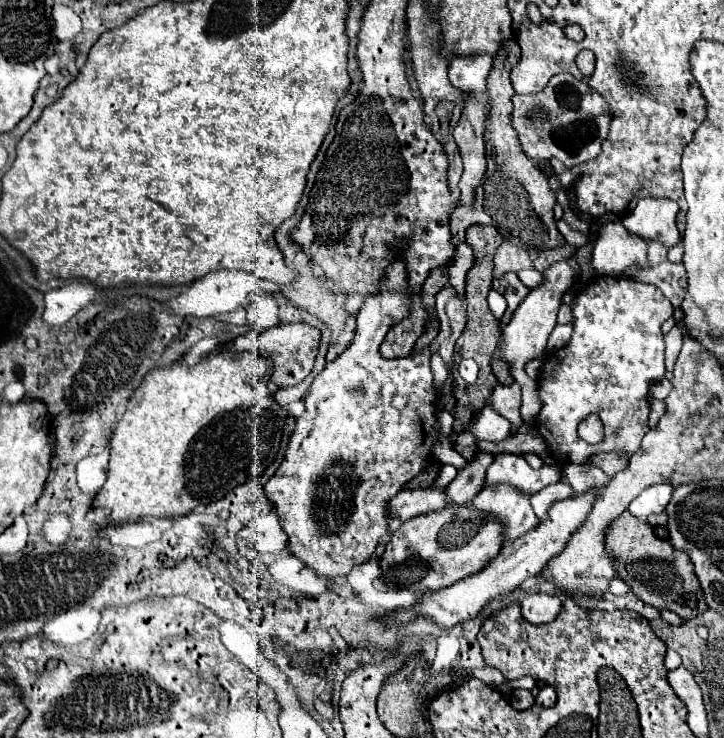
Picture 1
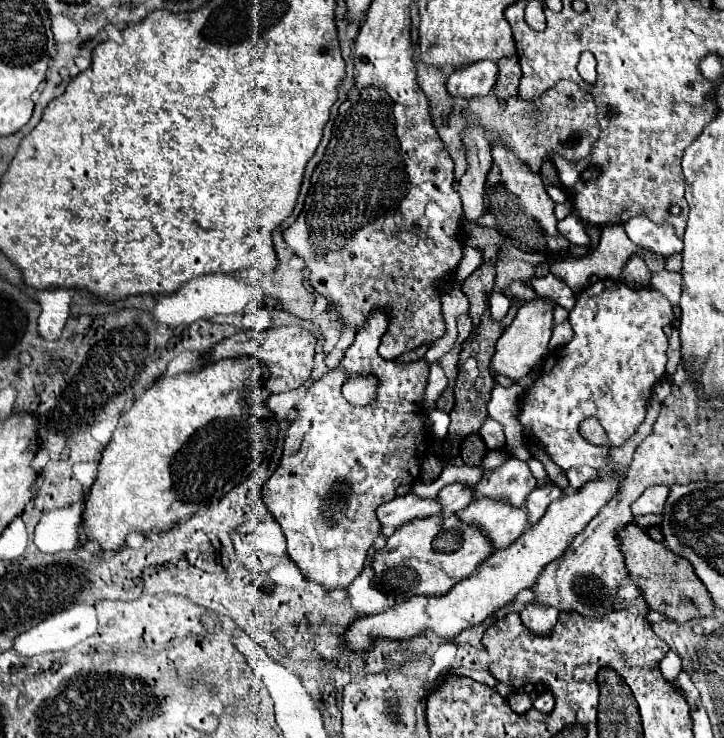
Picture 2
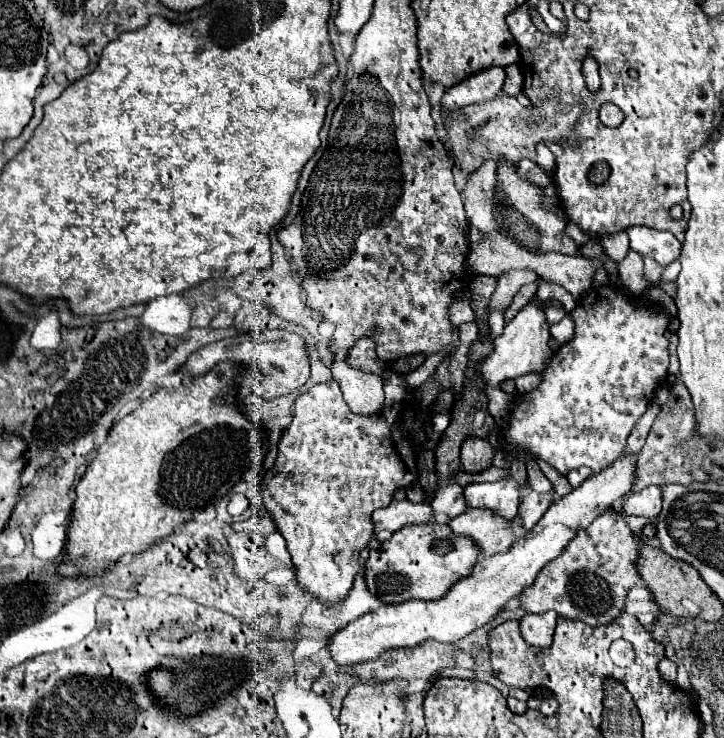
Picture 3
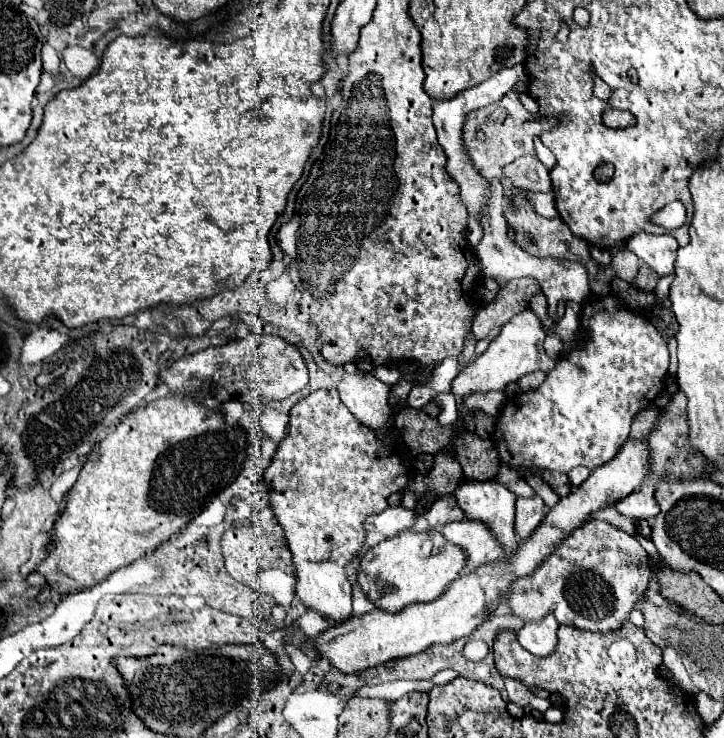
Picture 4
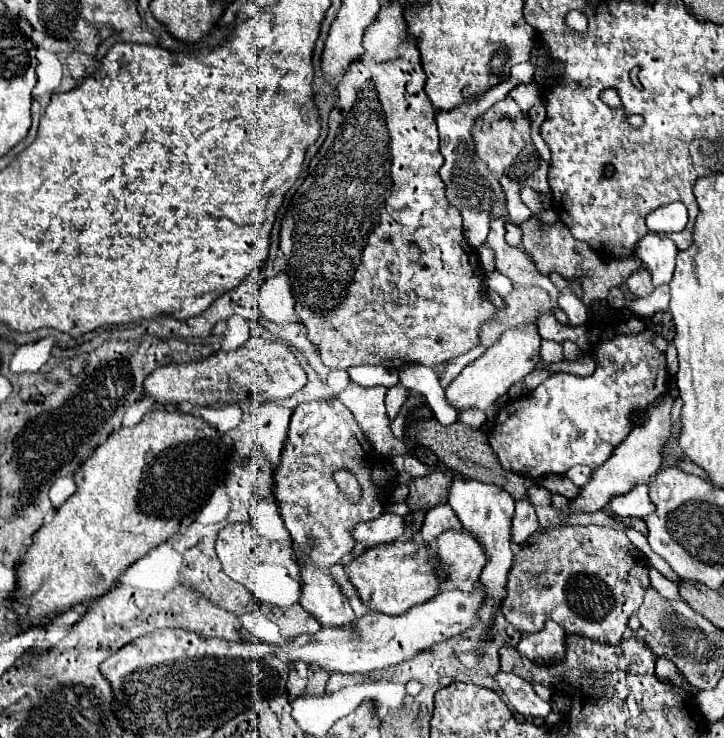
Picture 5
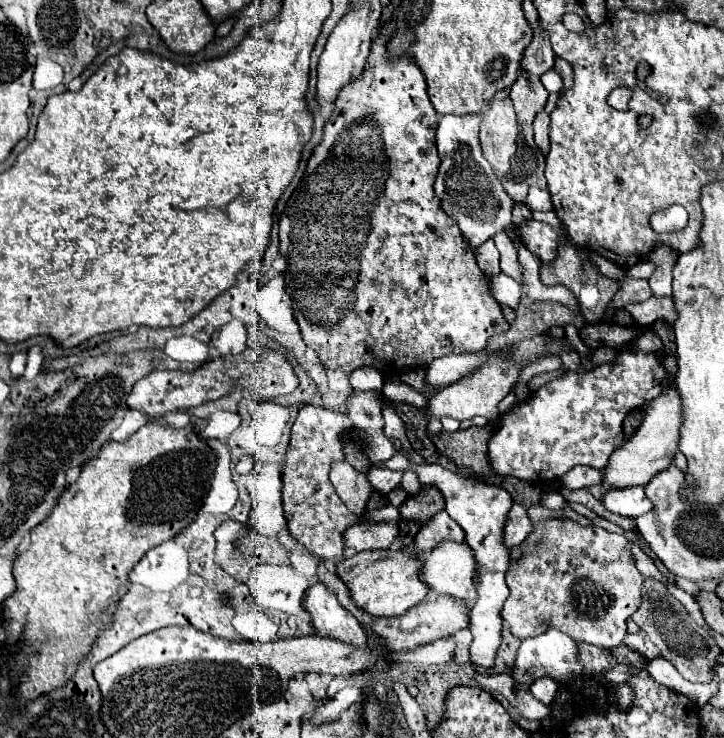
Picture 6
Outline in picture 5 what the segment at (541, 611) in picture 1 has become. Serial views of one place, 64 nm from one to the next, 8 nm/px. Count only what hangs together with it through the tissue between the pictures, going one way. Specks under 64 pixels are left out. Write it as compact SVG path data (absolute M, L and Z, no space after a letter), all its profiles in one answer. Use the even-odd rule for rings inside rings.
M552 620L538 634L528 634L516 646L522 656L534 660L534 664L560 664L566 656L566 632Z

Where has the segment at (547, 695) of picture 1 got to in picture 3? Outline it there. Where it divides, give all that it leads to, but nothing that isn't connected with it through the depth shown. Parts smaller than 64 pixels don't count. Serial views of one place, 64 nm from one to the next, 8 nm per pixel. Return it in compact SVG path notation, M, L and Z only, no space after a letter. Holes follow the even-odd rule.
M530 698L528 700L528 708L542 712L544 716L554 716L558 712L558 702L556 698L548 698L548 700L538 700L538 698Z

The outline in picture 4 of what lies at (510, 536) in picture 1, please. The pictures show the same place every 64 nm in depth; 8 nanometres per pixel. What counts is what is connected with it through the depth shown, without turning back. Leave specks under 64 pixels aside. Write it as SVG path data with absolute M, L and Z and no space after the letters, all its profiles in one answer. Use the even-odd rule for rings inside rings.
M462 520L446 524L446 528L442 528L442 536L446 538L446 542L462 548L462 552L466 554L464 574L474 572L474 568L480 568L480 564L502 560L500 546L480 522Z

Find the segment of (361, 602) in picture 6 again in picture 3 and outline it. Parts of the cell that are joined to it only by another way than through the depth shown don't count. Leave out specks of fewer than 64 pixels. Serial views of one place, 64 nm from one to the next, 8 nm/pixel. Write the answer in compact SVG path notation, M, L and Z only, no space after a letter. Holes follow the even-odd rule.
M428 522L428 524L404 526L402 530L394 532L392 538L384 542L384 546L380 544L378 550L370 552L364 572L366 588L370 590L370 594L378 596L380 602L384 604L400 604L406 600L438 600L450 590L452 584L456 584L460 578L470 574L476 556L478 556L478 548L474 546L474 542L470 538L454 536L446 524Z

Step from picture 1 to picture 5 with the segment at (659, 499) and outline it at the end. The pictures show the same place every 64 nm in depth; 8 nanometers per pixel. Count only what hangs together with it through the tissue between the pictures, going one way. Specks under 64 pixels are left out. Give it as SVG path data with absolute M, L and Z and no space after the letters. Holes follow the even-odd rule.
M638 484L630 492L614 496L608 508L618 516L632 516L632 518L644 518L656 510L652 500L648 498L648 484Z

